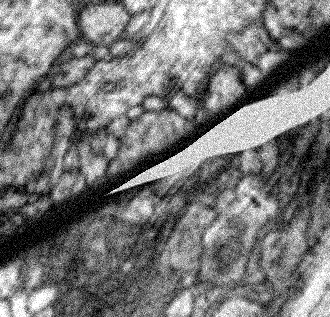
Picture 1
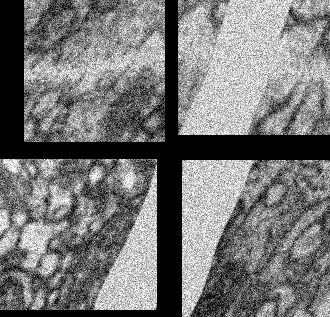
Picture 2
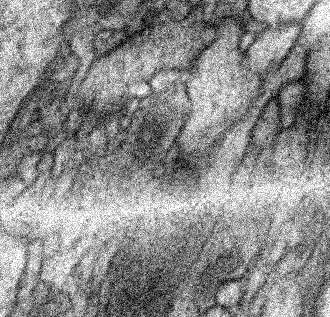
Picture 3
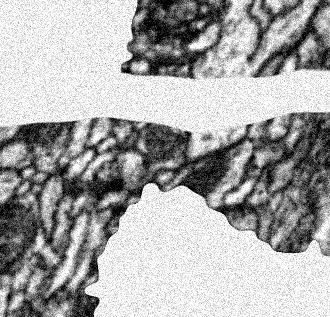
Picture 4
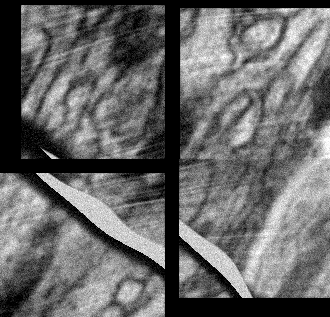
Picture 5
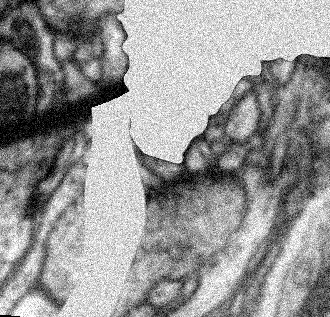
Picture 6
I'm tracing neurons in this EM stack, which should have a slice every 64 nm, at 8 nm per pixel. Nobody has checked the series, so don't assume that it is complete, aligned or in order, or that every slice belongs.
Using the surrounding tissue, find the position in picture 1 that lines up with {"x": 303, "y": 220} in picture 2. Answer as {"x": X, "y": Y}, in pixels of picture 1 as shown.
{"x": 252, "y": 232}

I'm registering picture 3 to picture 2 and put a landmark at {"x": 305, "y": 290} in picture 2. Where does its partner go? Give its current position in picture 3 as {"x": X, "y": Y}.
{"x": 314, "y": 277}

